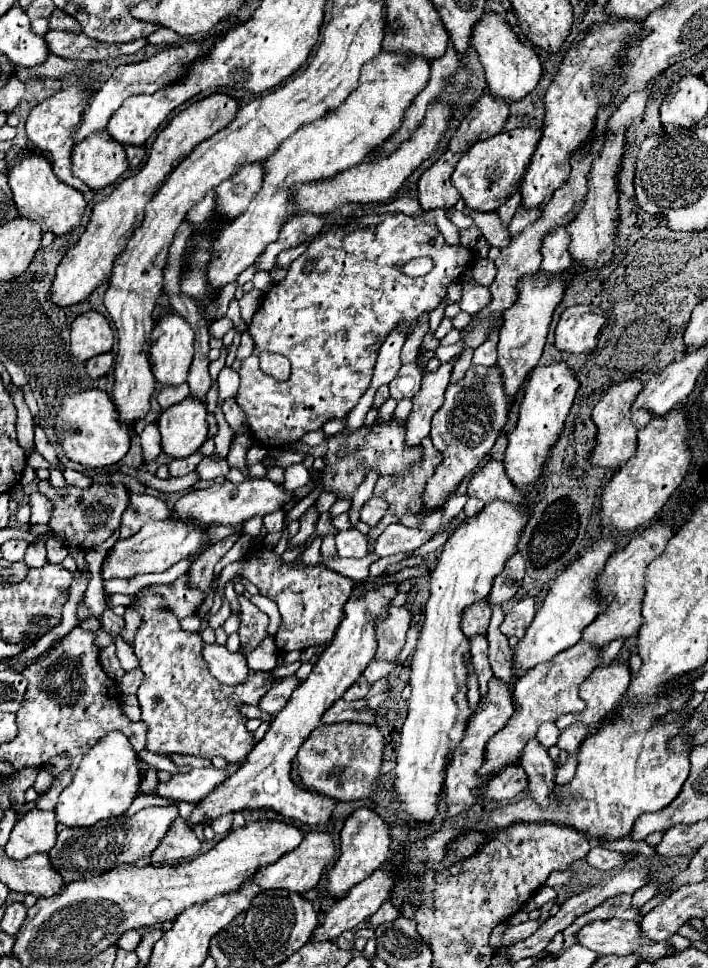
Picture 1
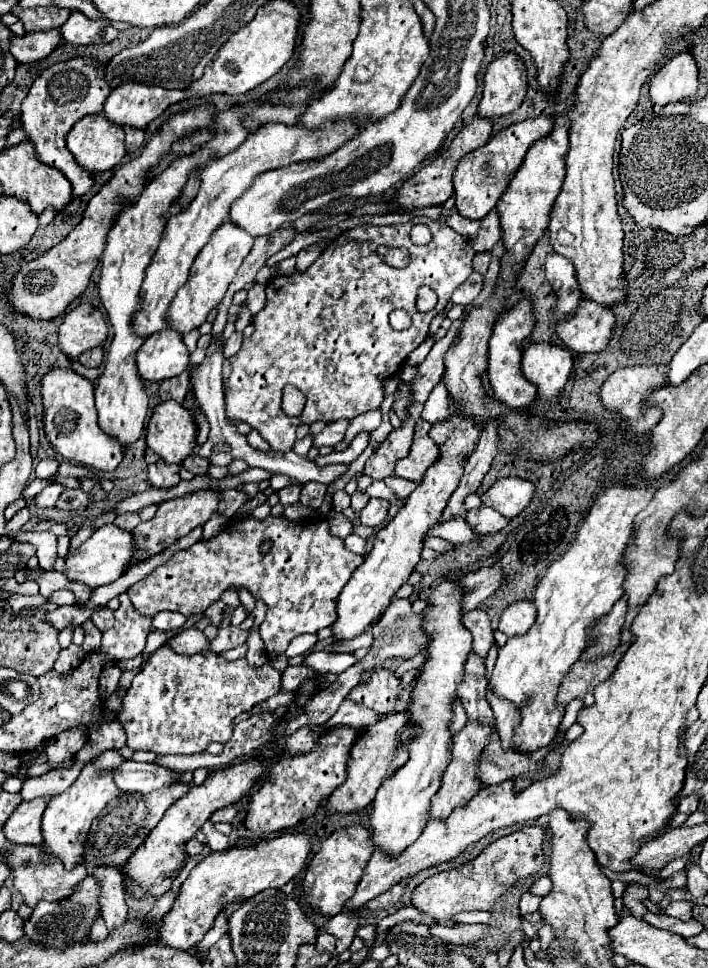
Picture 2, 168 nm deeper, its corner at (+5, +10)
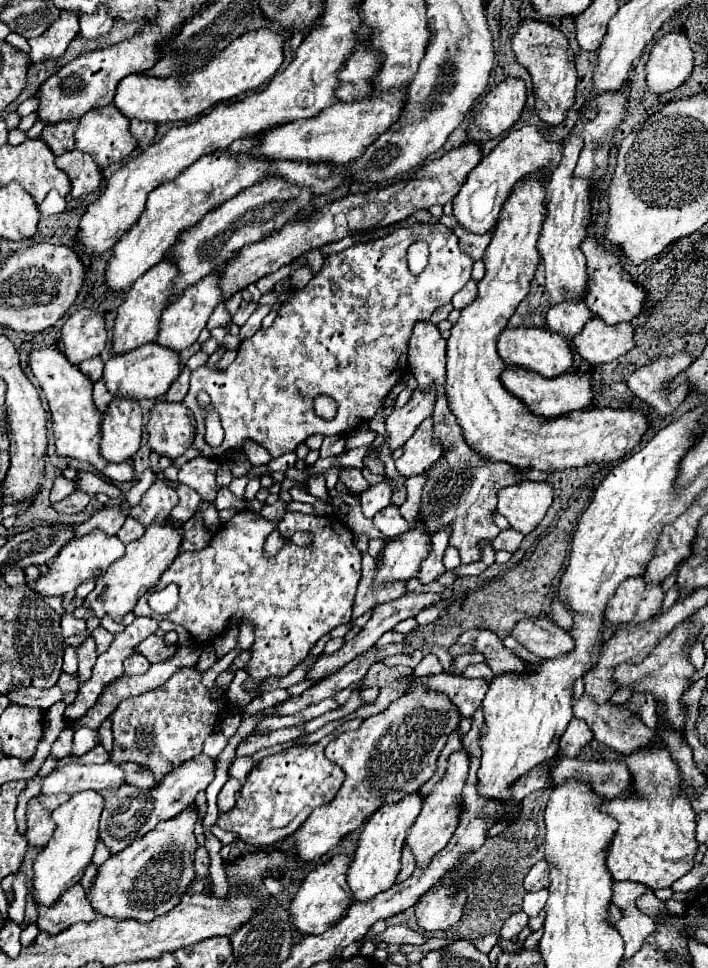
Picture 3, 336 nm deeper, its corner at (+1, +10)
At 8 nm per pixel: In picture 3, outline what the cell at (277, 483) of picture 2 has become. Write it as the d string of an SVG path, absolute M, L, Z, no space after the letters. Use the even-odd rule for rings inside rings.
M319 473L309 477L309 481L305 481L305 489L307 489L307 493L311 493L323 501L329 501L324 474Z

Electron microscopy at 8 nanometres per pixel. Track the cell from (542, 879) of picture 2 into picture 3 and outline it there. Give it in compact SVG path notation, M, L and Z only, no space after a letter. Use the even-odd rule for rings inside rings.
M539 861L537 865L531 867L531 871L525 877L525 891L541 891L549 887L549 879L547 879L549 867L545 861Z

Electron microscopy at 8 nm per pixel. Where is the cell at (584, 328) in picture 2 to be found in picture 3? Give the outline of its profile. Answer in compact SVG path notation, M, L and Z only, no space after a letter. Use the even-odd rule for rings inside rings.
M593 317L571 341L585 361L593 365L609 363L633 347L633 327L629 323L607 325L603 319Z

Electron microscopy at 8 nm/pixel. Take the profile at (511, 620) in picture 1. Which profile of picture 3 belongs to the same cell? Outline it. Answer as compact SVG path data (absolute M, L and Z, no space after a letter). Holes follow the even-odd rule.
M547 615L527 617L527 621L519 621L519 625L515 625L511 631L511 637L515 637L539 659L551 659L573 649L569 633L557 629L557 625Z

